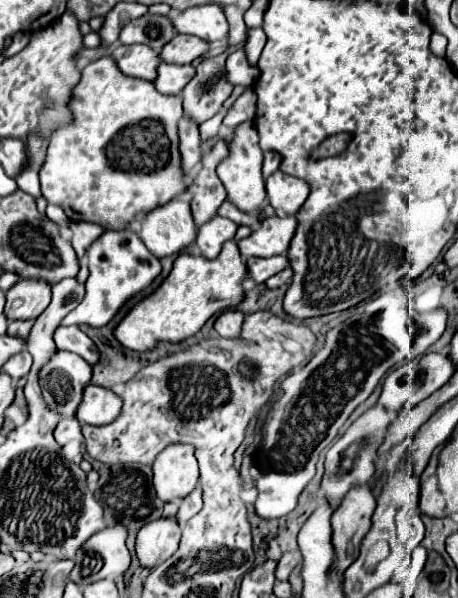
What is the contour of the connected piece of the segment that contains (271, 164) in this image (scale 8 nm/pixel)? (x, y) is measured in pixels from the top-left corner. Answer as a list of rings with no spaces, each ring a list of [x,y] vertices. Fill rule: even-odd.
[[[267,151],[265,153],[265,161],[263,161],[263,177],[267,179],[271,173],[275,173],[281,165],[281,157],[279,153],[273,153],[273,151]]]

